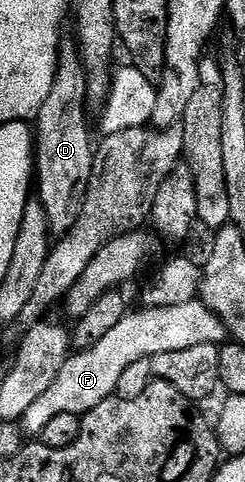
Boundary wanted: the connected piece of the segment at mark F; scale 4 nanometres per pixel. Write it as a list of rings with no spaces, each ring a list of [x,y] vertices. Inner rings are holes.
[[[197,300],[179,304],[179,308],[137,308],[134,314],[133,311],[126,313],[125,318],[119,320],[119,324],[115,324],[115,328],[111,328],[111,332],[107,332],[107,336],[103,336],[103,340],[99,340],[86,350],[70,353],[69,357],[65,359],[63,368],[59,368],[59,376],[55,376],[55,384],[51,384],[51,388],[47,388],[47,392],[43,392],[43,396],[39,396],[39,400],[35,400],[35,404],[31,404],[31,408],[27,408],[23,419],[24,433],[29,436],[30,434],[40,436],[43,428],[47,428],[47,423],[55,416],[64,414],[84,416],[87,412],[91,412],[91,408],[95,408],[95,404],[103,404],[103,400],[116,395],[119,376],[123,376],[123,372],[127,372],[127,368],[131,368],[131,364],[152,360],[163,352],[183,352],[187,348],[221,344],[226,341],[226,338],[227,331],[220,318]]]

